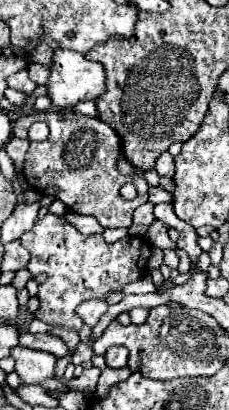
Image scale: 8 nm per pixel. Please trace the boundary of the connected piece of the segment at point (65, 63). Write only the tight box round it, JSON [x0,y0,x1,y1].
[47,50,105,108]

